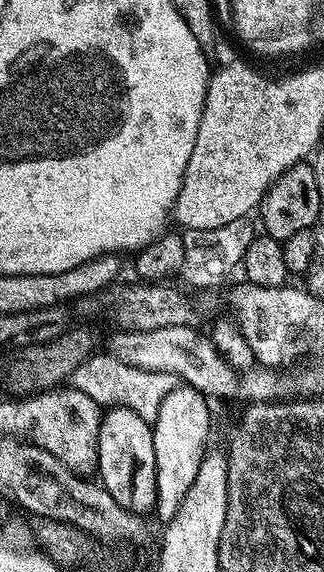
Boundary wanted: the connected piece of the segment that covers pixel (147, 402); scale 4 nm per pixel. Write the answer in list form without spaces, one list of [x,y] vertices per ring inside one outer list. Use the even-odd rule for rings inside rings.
[[[95,353],[91,355],[80,369],[72,376],[72,385],[80,393],[88,393],[92,401],[96,401],[103,408],[127,407],[132,413],[144,417],[144,421],[153,425],[156,421],[156,413],[160,413],[160,405],[164,397],[172,393],[174,387],[179,386],[180,380],[171,372],[156,372],[139,367],[129,367],[124,361],[120,361],[112,353]]]

